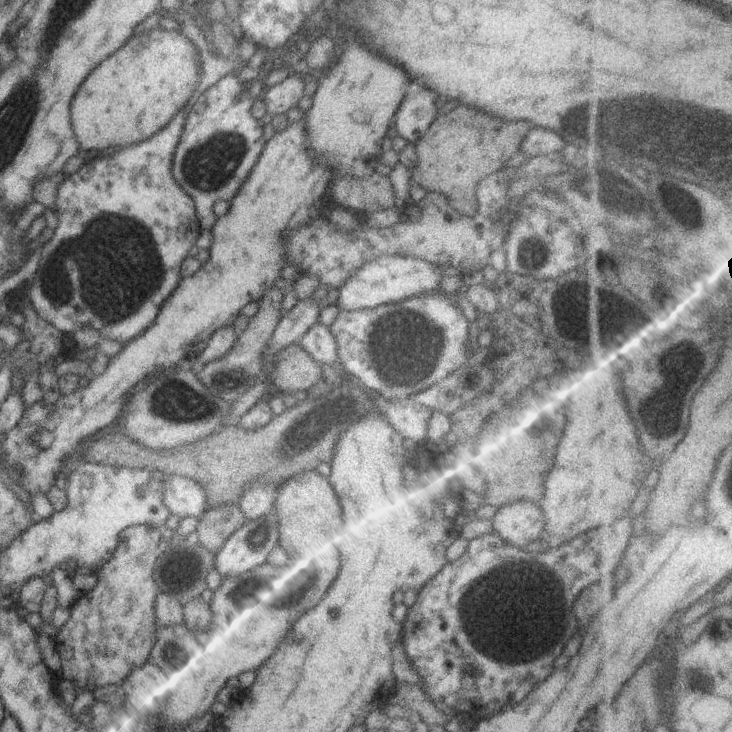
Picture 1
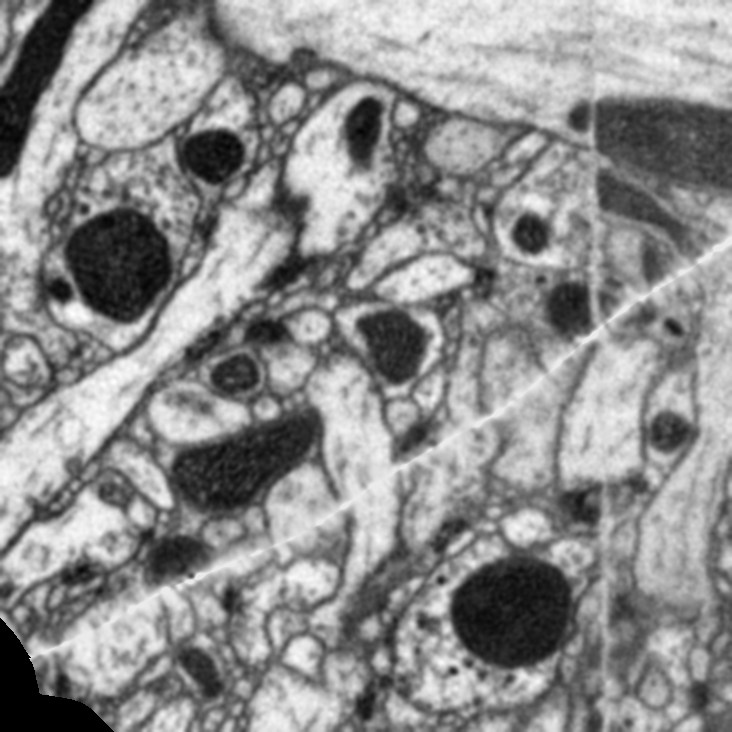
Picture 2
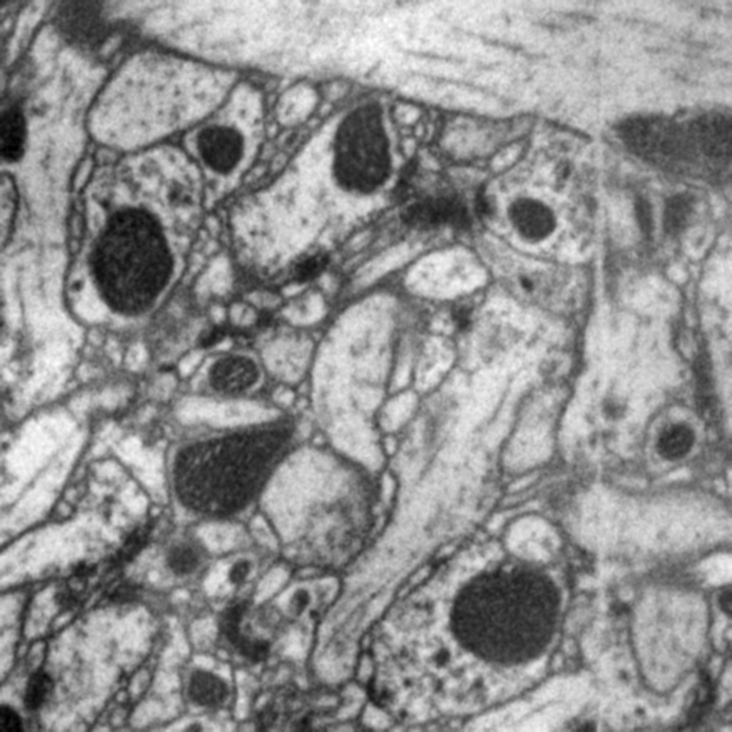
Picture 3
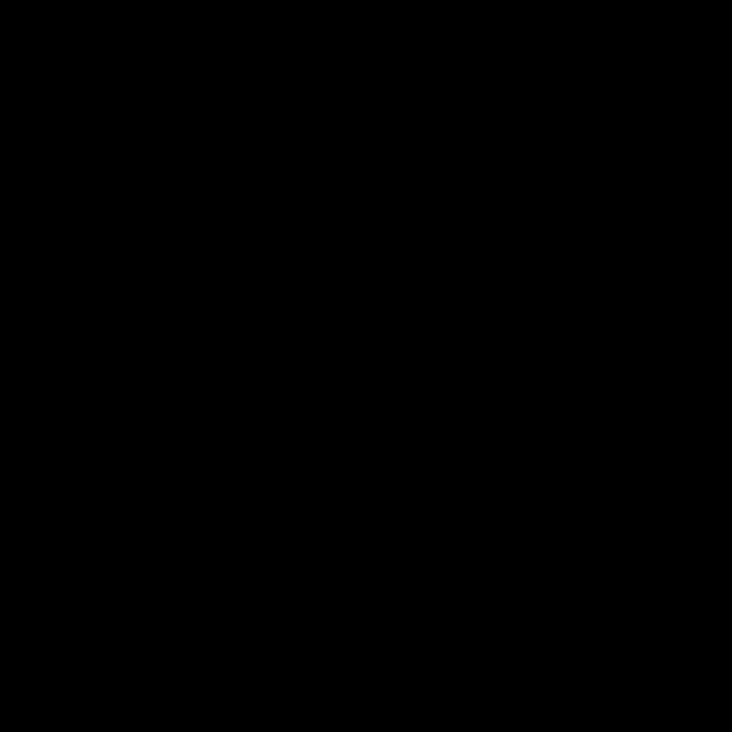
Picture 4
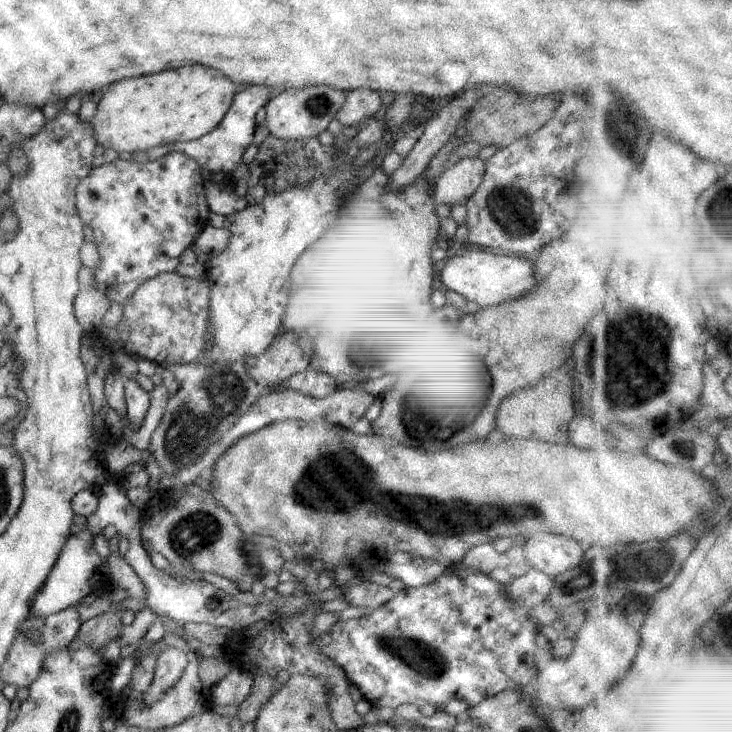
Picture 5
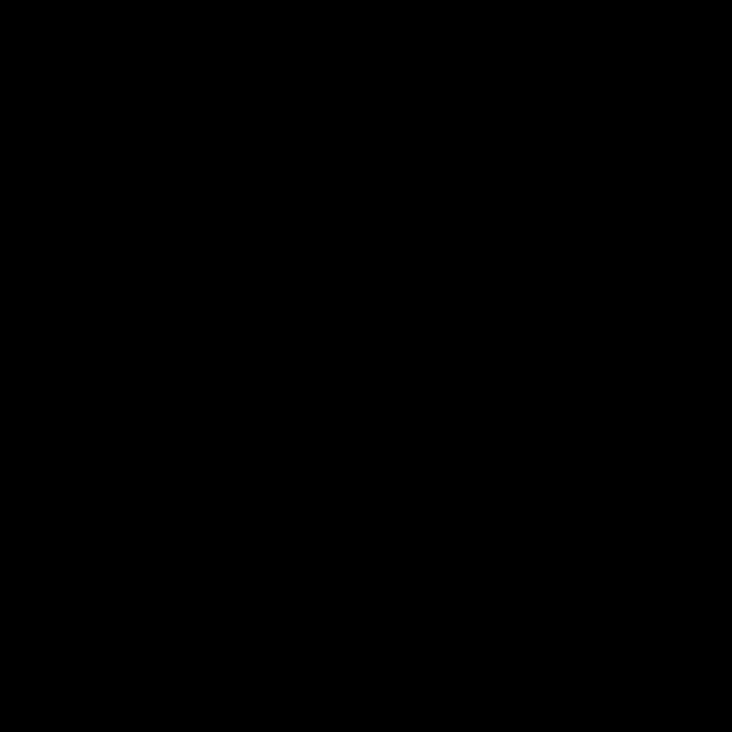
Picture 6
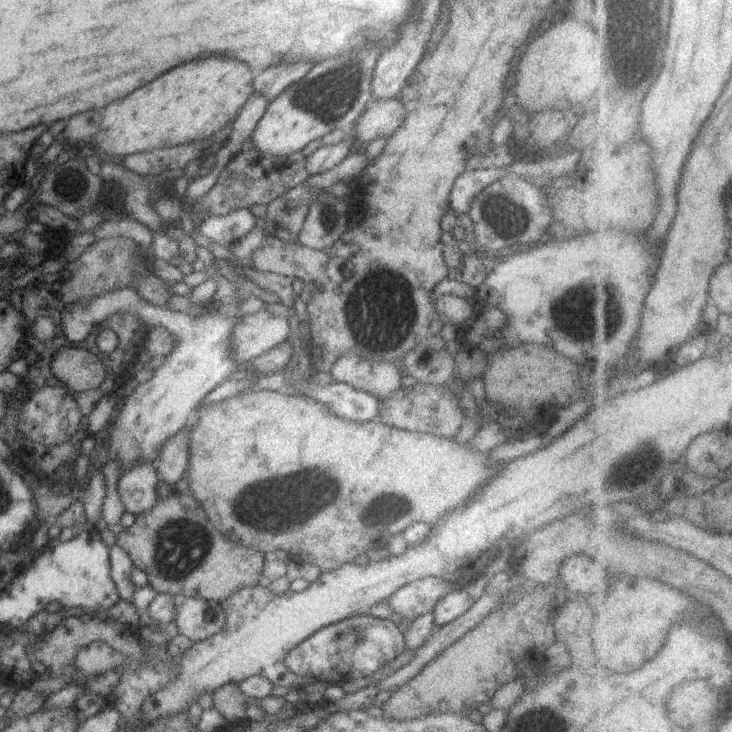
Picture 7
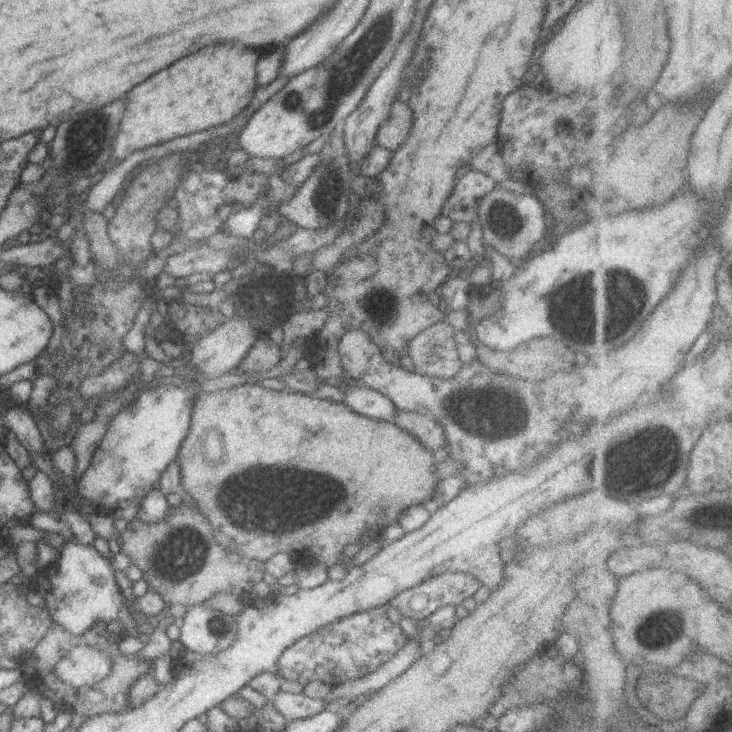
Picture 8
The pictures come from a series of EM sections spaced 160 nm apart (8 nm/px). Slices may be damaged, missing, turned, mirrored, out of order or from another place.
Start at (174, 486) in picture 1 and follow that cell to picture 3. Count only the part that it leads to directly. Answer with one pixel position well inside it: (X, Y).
(142, 452)

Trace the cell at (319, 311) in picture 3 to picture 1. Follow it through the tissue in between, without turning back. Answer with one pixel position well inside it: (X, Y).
(319, 343)

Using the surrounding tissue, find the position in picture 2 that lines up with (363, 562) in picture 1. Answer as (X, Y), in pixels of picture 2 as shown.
(363, 564)

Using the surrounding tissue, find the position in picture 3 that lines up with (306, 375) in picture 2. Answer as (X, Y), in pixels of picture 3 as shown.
(312, 372)

